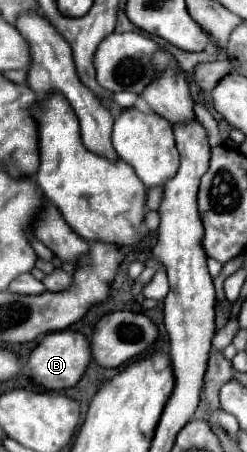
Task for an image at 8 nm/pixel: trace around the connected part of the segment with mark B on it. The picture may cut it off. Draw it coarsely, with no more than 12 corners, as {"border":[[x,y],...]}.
{"border":[[79,331],[45,335],[27,367],[45,389],[77,385],[91,363]]}

